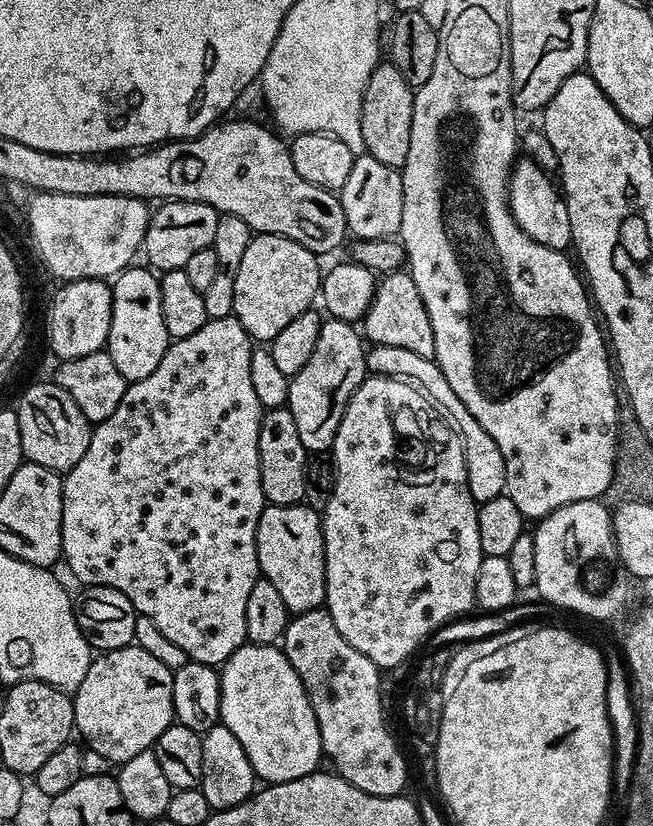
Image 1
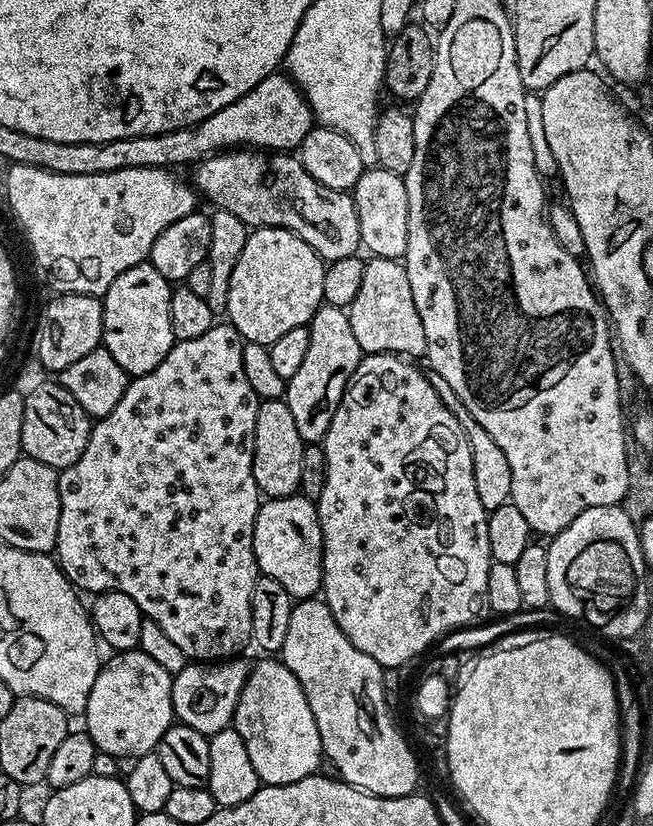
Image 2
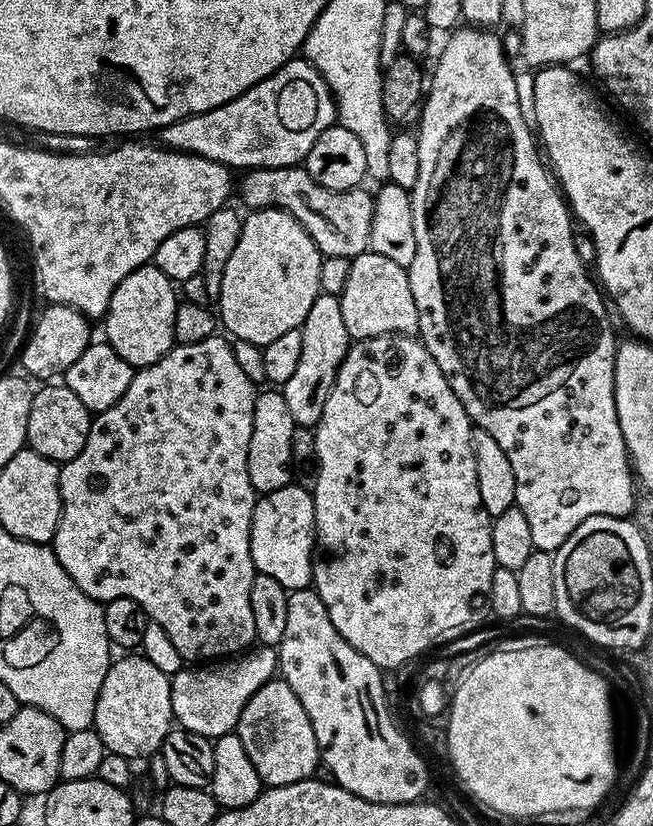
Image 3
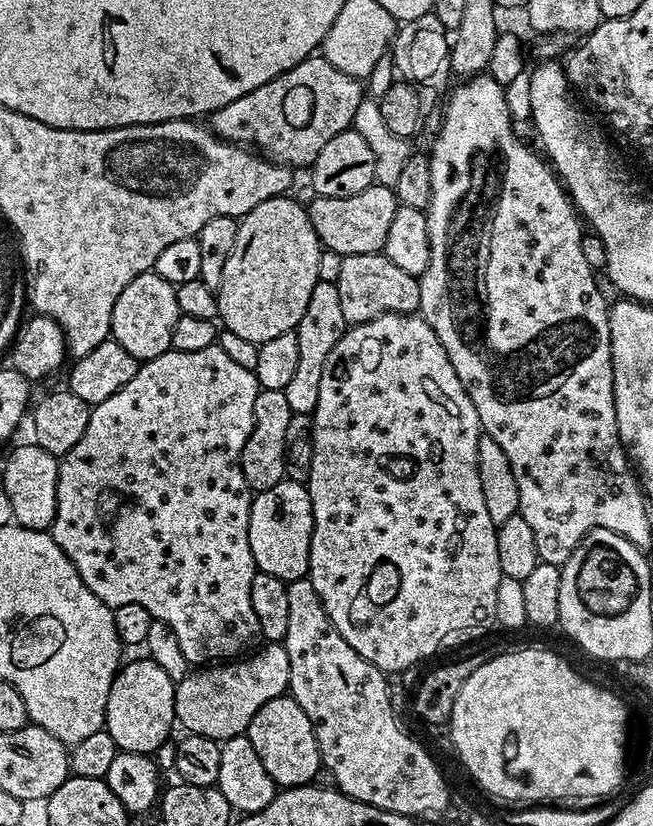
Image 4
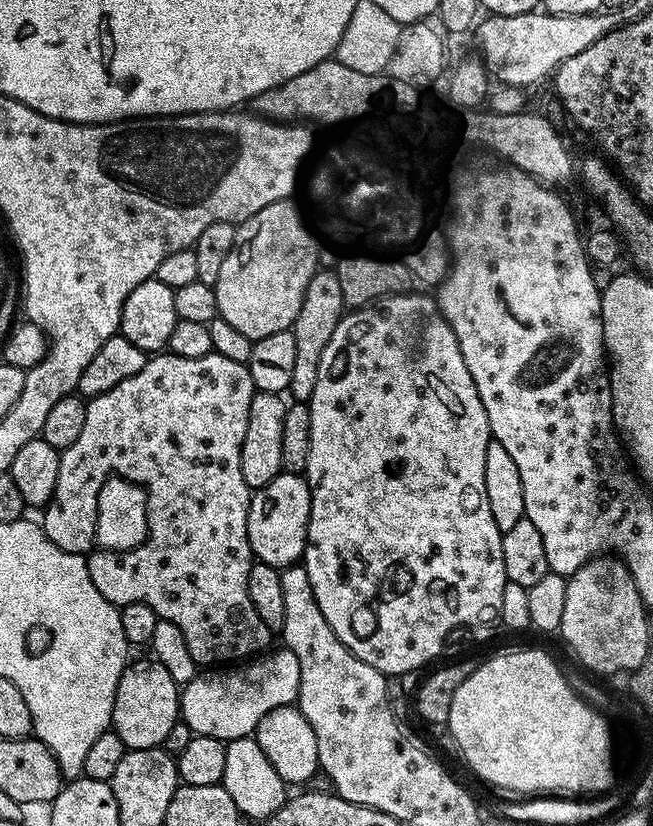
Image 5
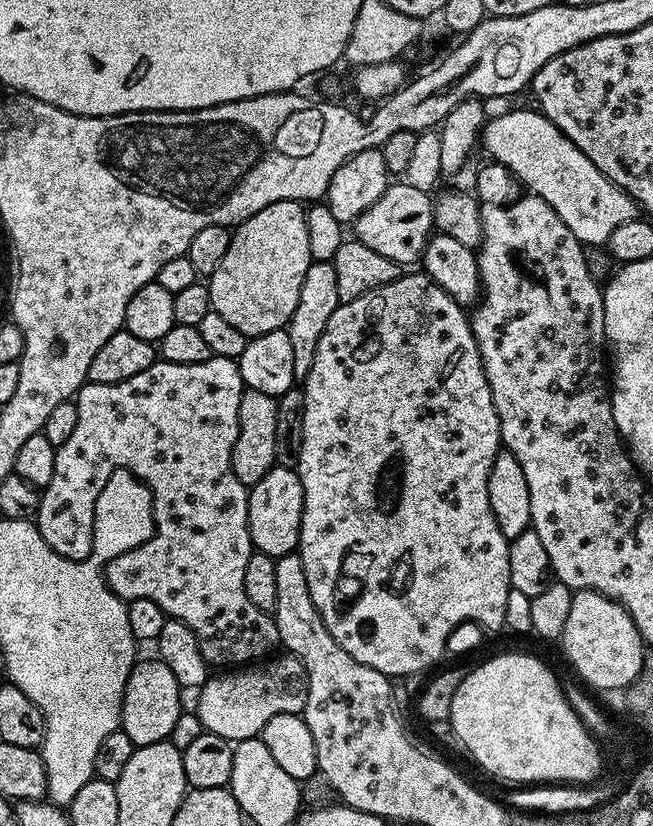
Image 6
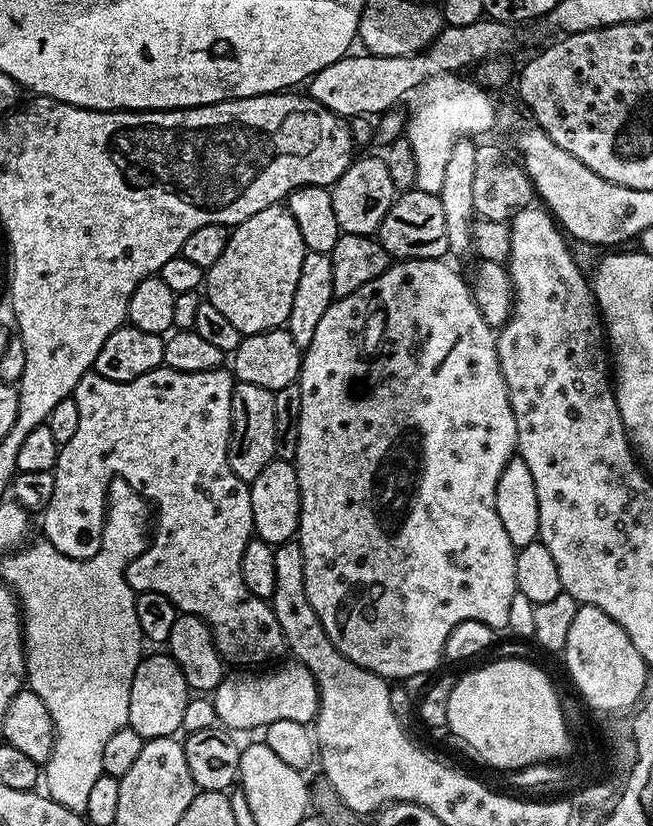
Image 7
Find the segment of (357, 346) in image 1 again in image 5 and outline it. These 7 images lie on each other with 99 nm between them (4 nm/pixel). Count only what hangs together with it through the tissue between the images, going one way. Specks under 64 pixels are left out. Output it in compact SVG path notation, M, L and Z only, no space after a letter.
M316 271L310 278L310 286L306 286L302 310L298 310L298 318L290 329L294 334L294 378L290 378L288 392L293 401L311 401L314 382L318 382L318 362L322 362L322 350L326 350L326 342L330 342L330 337L334 335L334 330L345 311L342 282L336 277L335 271Z

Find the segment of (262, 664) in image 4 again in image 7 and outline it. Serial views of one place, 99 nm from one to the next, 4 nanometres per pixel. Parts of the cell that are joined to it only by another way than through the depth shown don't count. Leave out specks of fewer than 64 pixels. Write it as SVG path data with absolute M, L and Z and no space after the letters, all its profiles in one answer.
M281 663L267 670L248 670L245 676L239 676L236 670L229 671L210 696L217 721L225 729L237 733L247 728L263 730L274 722L302 722L311 725L315 721L316 711L320 709L316 683L304 664L291 663Z

